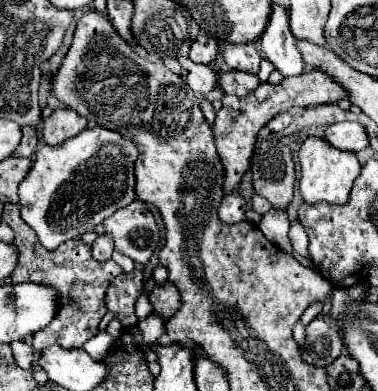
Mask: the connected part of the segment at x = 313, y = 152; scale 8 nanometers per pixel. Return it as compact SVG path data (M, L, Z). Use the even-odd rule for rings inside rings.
M307 138L305 144L301 146L299 162L301 162L299 190L301 190L301 196L307 204L317 204L317 202L347 204L351 186L361 172L361 164L355 154L341 152L341 150L325 144L321 138Z

